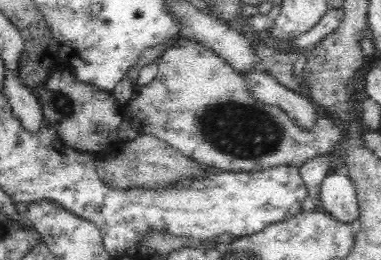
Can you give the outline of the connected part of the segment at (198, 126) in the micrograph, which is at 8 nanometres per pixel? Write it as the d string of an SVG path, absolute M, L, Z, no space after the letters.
M177 38L163 51L154 82L135 89L122 105L122 115L127 124L139 125L141 133L149 134L179 151L183 156L195 159L202 166L221 172L259 172L275 166L303 166L310 158L331 150L342 152L347 148L343 130L338 123L323 112L317 112L310 127L301 127L283 109L257 100L245 80L225 60L201 45Z

